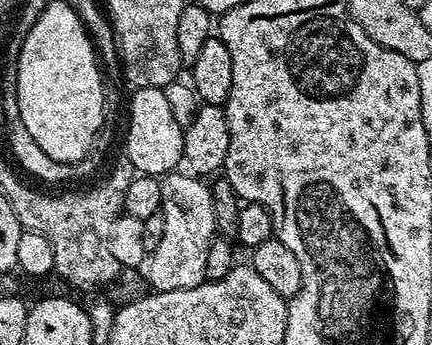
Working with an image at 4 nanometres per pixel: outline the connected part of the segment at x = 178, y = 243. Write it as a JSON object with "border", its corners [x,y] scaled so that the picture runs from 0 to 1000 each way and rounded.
{"border":[[[440,499],[414,501],[380,504],[373,516],[373,617],[382,638],[382,672],[373,672],[373,707],[363,707],[363,719],[347,728],[336,751],[336,817],[359,846],[447,835],[472,817],[484,707],[502,678],[502,646],[488,612],[486,536]]]}

